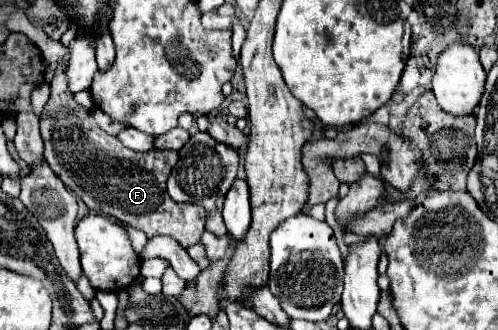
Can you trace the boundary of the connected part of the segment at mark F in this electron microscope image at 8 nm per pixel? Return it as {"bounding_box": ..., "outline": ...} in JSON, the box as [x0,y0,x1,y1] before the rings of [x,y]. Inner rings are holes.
{"bounding_box":[41,65,205,249],"outline":[[[61,65],[55,71],[51,95],[41,113],[41,137],[45,141],[47,165],[91,211],[111,215],[127,225],[143,229],[147,237],[169,235],[183,249],[189,249],[201,239],[205,209],[195,203],[177,203],[167,197],[165,181],[177,163],[177,151],[135,153],[117,137],[101,131],[91,111],[73,99],[67,85],[67,73]]]}

